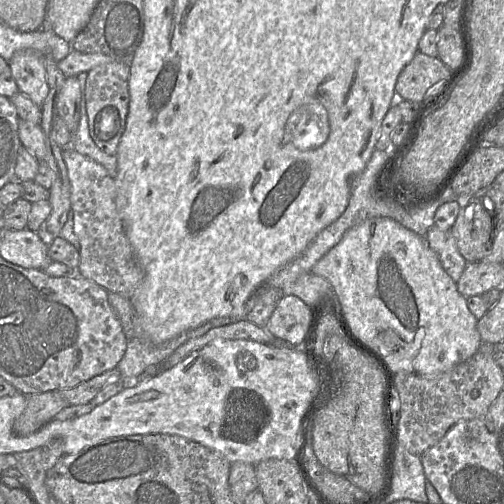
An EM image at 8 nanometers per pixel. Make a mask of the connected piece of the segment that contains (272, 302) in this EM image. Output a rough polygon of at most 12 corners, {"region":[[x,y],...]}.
{"region":[[262,284],[245,304],[245,319],[265,328],[284,296]]}

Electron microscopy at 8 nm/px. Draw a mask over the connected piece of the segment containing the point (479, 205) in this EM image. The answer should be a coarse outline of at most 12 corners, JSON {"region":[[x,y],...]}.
{"region":[[474,195],[459,196],[451,227],[467,262],[490,251],[491,216]]}

